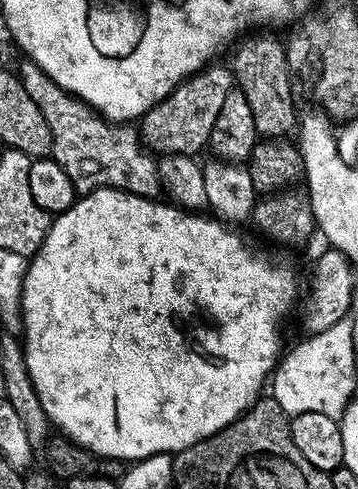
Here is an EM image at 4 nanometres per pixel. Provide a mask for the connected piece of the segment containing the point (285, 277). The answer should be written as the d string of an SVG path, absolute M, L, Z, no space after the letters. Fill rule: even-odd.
M100 187L81 194L75 205L52 220L44 243L31 256L28 272L22 285L22 344L26 369L32 378L33 389L49 420L73 443L105 459L139 461L149 455L184 451L202 439L217 435L240 418L257 399L261 398L266 380L275 372L280 351L280 322L292 311L300 283L296 271L284 259L264 256L252 247L227 222L216 217L207 219L204 213L189 213L171 202L160 203L120 191L116 187Z

